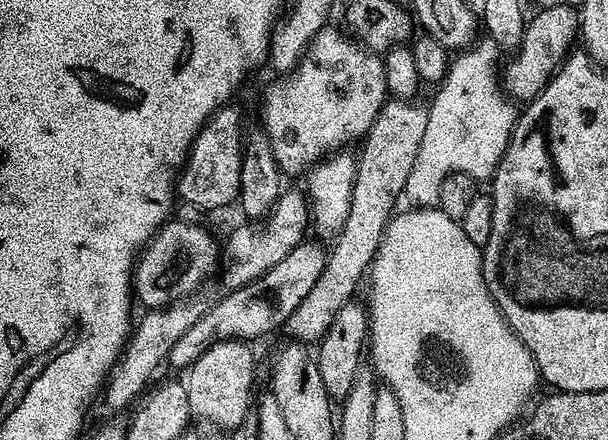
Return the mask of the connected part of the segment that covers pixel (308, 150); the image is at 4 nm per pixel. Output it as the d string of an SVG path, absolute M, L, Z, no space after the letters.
M327 27L319 30L302 50L298 64L289 76L282 75L266 89L266 98L262 101L262 120L260 125L271 140L275 161L283 174L302 173L329 158L335 151L342 151L349 141L357 142L365 138L372 127L376 115L388 100L386 80L384 79L383 58L359 43L353 36L341 33L338 29Z

